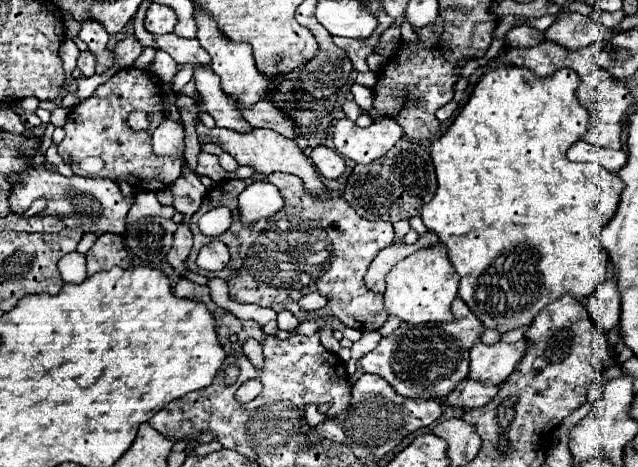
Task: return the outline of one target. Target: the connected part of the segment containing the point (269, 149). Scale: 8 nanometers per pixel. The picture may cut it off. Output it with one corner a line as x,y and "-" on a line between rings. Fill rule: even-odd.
197,118
197,136
199,136
199,142
205,144
205,142
215,142
219,144
225,152
229,152
241,166
253,166
257,172
261,174
271,174
271,172
289,172
289,174
295,174
303,180
305,188
311,192
311,194
323,194
327,188
325,184
319,180
311,160
303,154
303,150
291,140
291,138
285,138
273,130
265,130
265,128
251,128
247,132
235,132
235,130
227,130
227,128
207,128
199,118

